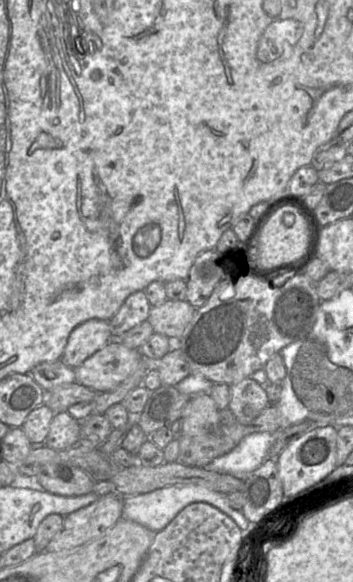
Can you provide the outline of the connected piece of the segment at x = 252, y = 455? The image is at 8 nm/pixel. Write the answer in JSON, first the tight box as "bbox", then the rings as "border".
{"bbox":[208,432,274,479],"border":[[[256,432],[244,437],[230,452],[215,458],[208,467],[218,473],[228,473],[244,479],[269,457],[269,449],[274,443],[274,435]]]}

